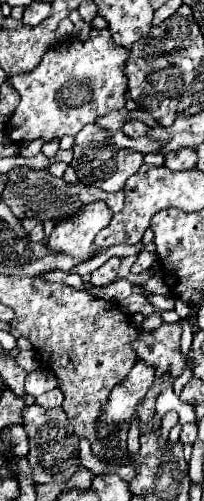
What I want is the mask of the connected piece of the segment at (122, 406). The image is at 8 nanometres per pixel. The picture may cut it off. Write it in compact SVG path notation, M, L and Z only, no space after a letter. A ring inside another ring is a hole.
M135 363L129 371L127 379L119 383L107 401L107 407L103 409L103 425L119 425L125 421L131 421L131 417L137 411L137 405L145 399L147 391L151 389L151 383L155 381L155 369L147 367L147 363Z

